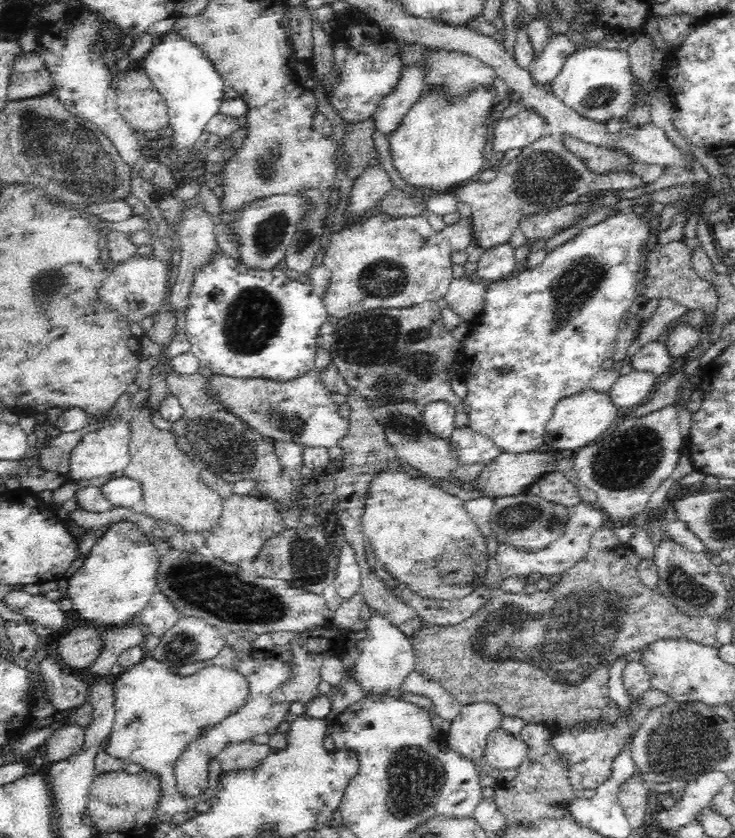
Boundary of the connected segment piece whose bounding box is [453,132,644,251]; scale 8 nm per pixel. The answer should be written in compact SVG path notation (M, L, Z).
M546 132L543 138L522 149L510 163L497 167L496 178L490 182L472 180L456 188L456 200L471 206L472 238L480 248L492 250L509 244L520 222L534 214L546 214L567 204L574 204L590 192L598 190L632 190L644 184L637 176L626 172L600 173L592 171L588 163L570 152L557 136Z

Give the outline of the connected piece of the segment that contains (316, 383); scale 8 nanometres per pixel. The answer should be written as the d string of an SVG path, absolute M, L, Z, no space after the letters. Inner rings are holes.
M314 368L308 374L287 382L252 377L224 377L213 373L205 377L205 386L214 401L254 432L272 437L278 442L296 442L303 447L328 449L338 444L345 435L348 421L338 415L338 405L328 393L320 372Z

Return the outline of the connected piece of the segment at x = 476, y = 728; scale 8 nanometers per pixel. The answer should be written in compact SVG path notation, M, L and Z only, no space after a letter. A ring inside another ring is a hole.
M482 701L462 705L456 718L451 720L446 743L461 756L482 764L486 737L501 726L504 717L496 703Z

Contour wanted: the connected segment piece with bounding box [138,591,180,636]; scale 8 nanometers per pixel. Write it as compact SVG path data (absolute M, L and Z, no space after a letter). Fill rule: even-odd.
M155 592L150 601L150 605L142 610L138 618L142 624L148 626L151 634L162 636L163 632L178 622L180 616L178 616L176 608L161 592Z

